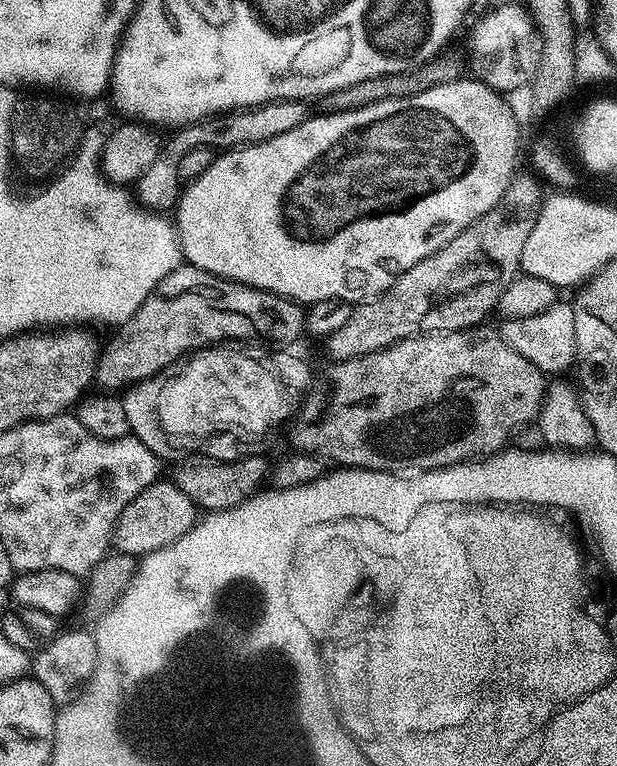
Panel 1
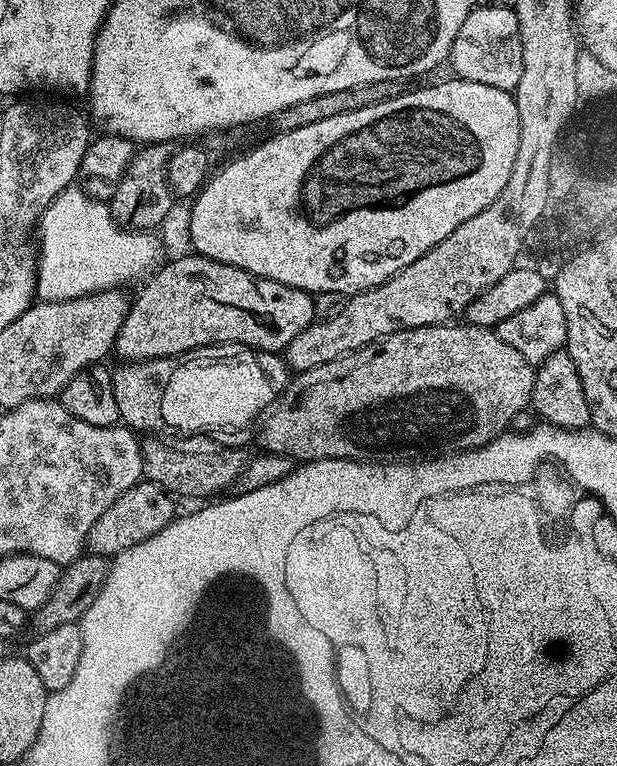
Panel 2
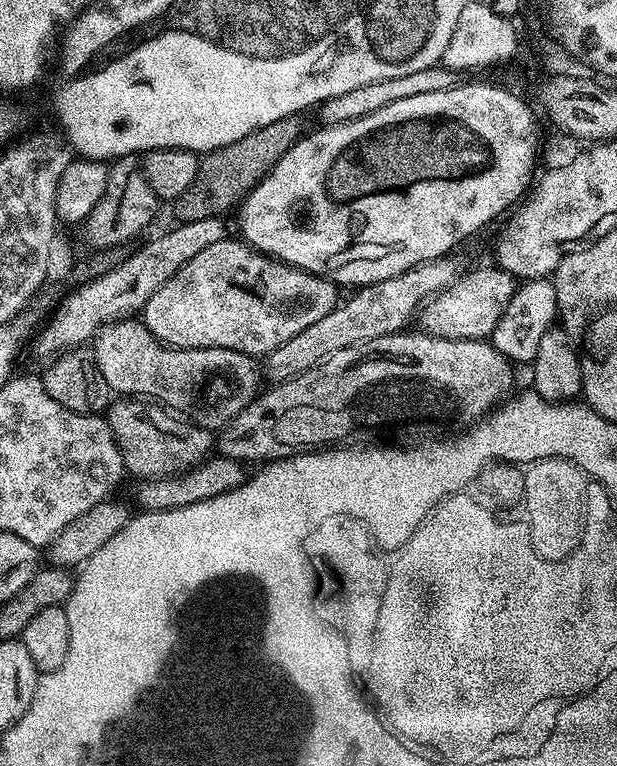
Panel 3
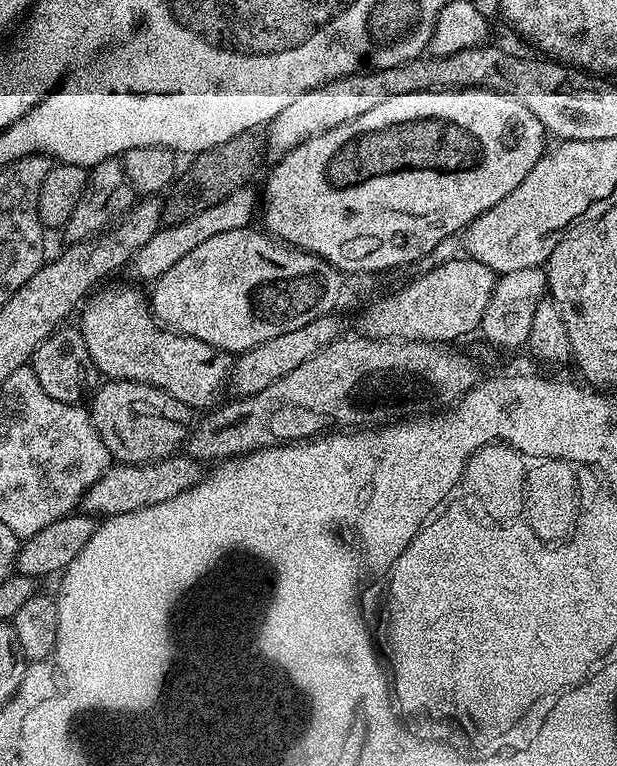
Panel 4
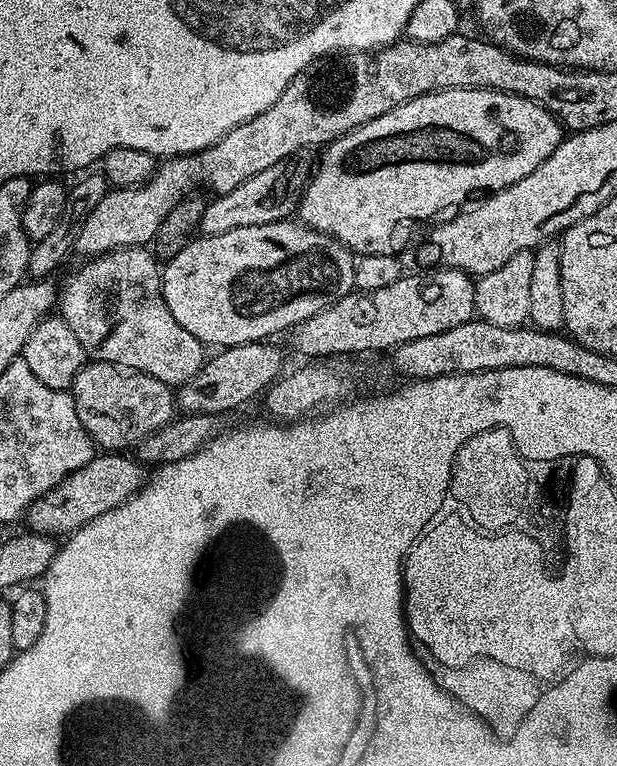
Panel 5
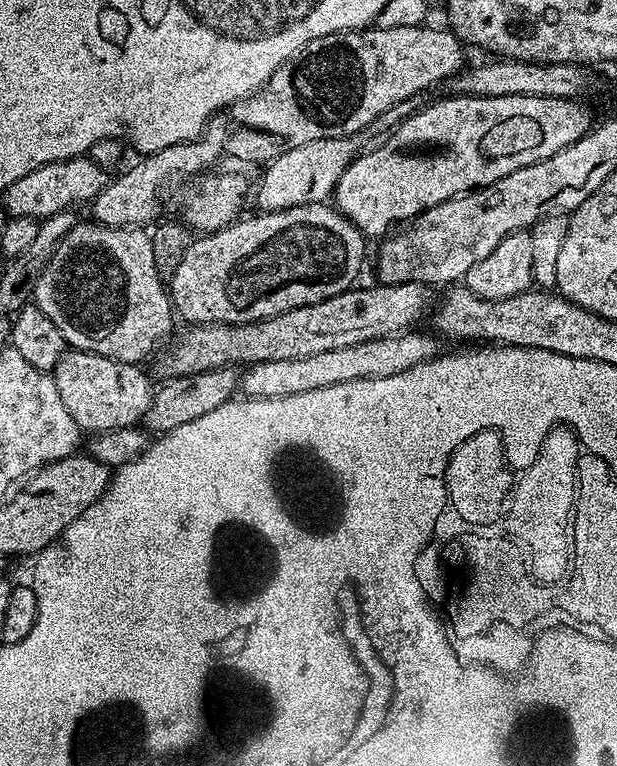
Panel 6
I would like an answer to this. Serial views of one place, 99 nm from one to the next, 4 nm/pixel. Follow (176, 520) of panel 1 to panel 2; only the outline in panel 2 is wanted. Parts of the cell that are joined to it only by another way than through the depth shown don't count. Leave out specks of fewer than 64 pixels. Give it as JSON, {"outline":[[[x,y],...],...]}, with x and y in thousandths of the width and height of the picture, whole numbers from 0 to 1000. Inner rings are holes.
{"outline":[[[229,629],[211,634],[175,664],[146,687],[141,719],[151,726],[186,728],[211,713],[232,710],[237,702],[256,697],[256,692],[269,688],[282,678],[279,668],[280,649],[254,632]]]}

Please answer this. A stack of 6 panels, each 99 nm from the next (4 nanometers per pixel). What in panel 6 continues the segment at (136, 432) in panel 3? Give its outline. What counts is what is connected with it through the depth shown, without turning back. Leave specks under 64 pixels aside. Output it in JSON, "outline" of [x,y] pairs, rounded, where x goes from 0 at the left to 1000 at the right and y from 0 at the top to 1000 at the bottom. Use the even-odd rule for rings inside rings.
{"outline":[[[117,457],[91,474],[88,495],[94,514],[100,514],[100,526],[113,535],[113,546],[120,546],[138,565],[154,567],[212,559],[232,550],[250,516],[250,501],[230,482],[151,460]]]}

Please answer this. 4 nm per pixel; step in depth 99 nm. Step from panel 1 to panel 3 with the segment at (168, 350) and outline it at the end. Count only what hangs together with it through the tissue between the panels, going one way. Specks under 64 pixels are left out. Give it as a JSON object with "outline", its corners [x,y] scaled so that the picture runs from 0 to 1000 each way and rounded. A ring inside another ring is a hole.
{"outline":[[[360,311],[314,332],[233,397],[230,422],[261,449],[365,454],[402,467],[428,467],[545,401],[548,376],[536,366],[455,345],[381,312]]]}

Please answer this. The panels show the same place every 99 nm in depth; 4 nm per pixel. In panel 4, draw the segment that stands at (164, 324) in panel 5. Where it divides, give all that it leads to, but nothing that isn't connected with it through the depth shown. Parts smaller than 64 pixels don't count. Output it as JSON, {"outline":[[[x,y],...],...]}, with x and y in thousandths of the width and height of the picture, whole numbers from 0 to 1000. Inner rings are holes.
{"outline":[[[180,371],[169,373],[177,376],[164,375],[135,398],[136,409],[135,402],[128,409],[131,413],[126,427],[136,439],[139,457],[146,457],[146,467],[156,475],[157,487],[175,496],[222,496],[225,501],[261,507],[269,509],[269,514],[313,535],[342,535],[352,531],[360,522],[357,516],[361,514],[363,507],[366,512],[366,503],[376,493],[378,466],[358,454],[340,452],[321,441],[295,439],[290,433],[261,426],[246,410],[246,399],[235,383],[232,386],[220,376],[199,376],[194,371]]]}

